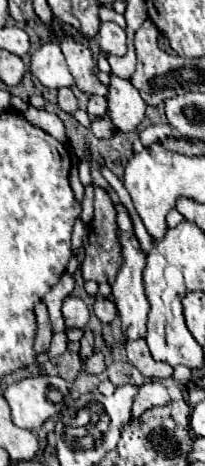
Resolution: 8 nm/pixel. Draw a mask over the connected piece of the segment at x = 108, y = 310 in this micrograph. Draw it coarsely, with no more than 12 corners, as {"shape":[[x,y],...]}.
{"shape":[[99,296],[93,312],[103,324],[113,322],[117,308],[113,300]]}

